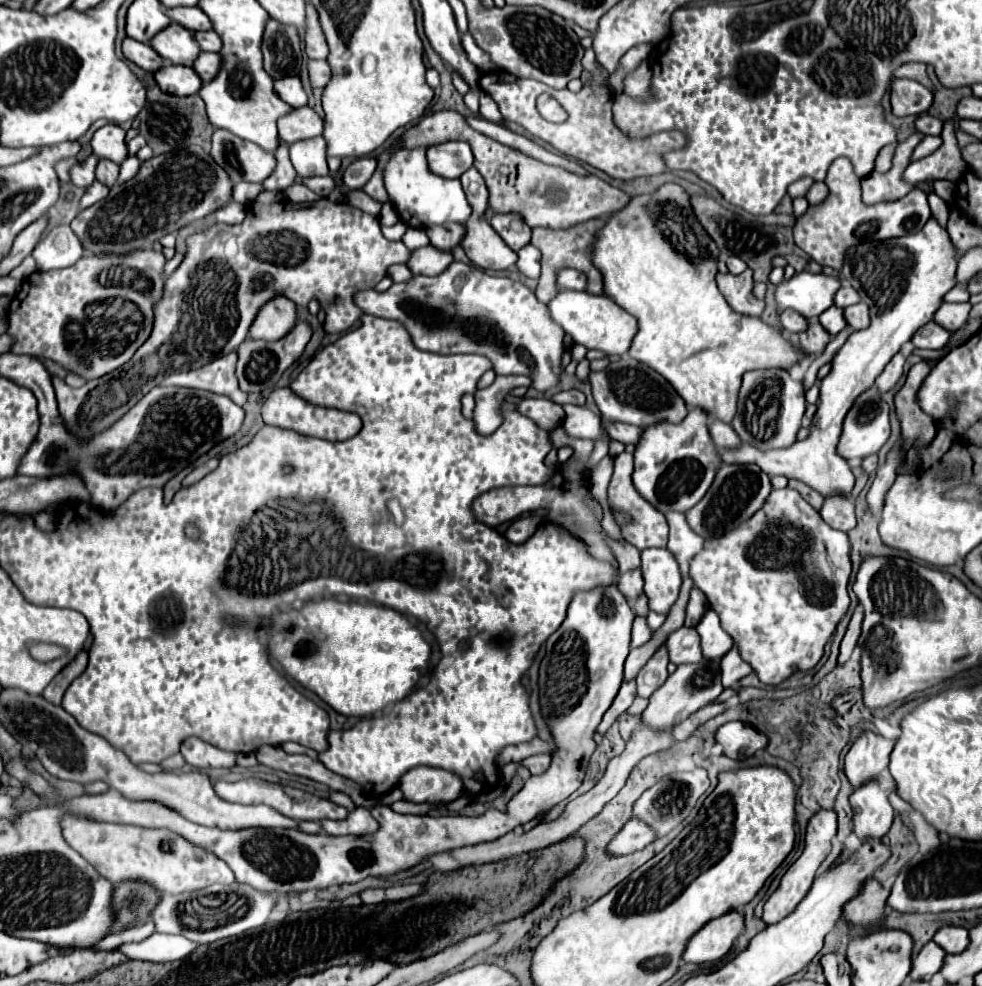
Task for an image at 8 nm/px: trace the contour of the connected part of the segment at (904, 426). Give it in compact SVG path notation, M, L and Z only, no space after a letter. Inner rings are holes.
M928 361L914 365L908 373L904 387L894 395L894 407L896 407L896 415L898 415L900 429L902 429L900 441L902 441L904 455L914 445L920 447L920 445L932 441L932 437L936 433L934 421L916 403L916 391L928 373L930 373Z

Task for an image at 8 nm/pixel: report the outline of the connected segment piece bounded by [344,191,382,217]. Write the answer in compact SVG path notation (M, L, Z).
M346 191L344 199L346 199L348 205L352 205L356 209L362 209L362 211L366 211L370 215L376 215L376 217L378 217L380 207L382 207L380 203L376 203L374 199L370 199L364 191Z

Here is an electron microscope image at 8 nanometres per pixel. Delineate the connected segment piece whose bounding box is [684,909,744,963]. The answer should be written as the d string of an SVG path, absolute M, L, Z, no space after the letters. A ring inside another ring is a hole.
M730 911L724 913L718 919L708 921L690 941L684 951L684 961L686 963L710 963L722 959L734 939L740 935L744 929L744 915L740 911Z

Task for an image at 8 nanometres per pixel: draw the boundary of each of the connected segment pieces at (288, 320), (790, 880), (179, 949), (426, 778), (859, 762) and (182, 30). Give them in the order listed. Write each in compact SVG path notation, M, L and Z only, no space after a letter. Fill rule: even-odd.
M274 297L258 311L254 325L250 325L252 339L278 341L296 325L296 305L286 297Z
M818 811L810 821L808 821L808 827L806 827L806 837L804 837L804 851L800 855L800 859L786 871L786 875L782 877L780 881L780 887L770 895L770 899L766 901L764 905L764 915L762 915L762 921L766 925L774 925L778 921L782 921L786 915L790 915L798 903L806 897L806 893L810 891L812 887L812 881L816 877L816 871L820 867L820 863L828 857L830 853L830 847L832 847L832 837L836 835L836 811Z
M154 933L142 943L126 943L120 947L122 953L130 955L130 959L144 959L144 961L158 961L168 963L190 955L196 949L196 943L188 941L182 935L162 935Z
M428 765L404 773L398 779L398 787L404 793L404 799L412 803L454 801L464 793L464 783L456 773Z
M870 731L862 733L860 739L856 739L844 763L844 775L848 777L852 789L858 789L862 783L874 781L888 767L892 747L894 741L888 741Z
M170 23L162 33L156 33L150 41L150 47L166 61L176 65L192 65L200 49L194 41L192 31L178 23Z

